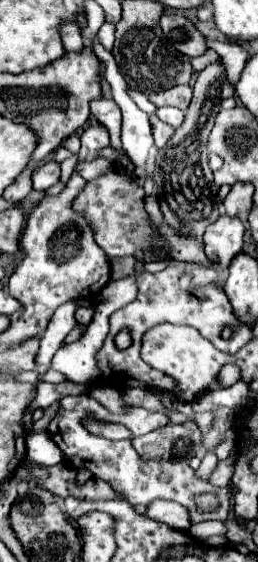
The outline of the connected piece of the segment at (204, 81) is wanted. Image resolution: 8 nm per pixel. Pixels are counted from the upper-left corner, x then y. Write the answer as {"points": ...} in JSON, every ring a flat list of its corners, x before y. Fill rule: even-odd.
{"points":[[223,64,207,66,199,72,195,86,193,86,193,100,185,112,185,122,169,142,157,152,155,168,153,168,153,182,155,194,163,212,165,222,181,232,183,236,191,236,197,242,203,242,203,232,209,224,213,224,221,214,217,206,217,186,213,182,213,172,209,168,209,152,207,152,207,138,215,124,215,116,221,110,221,100,233,96,233,88,225,78]]}

